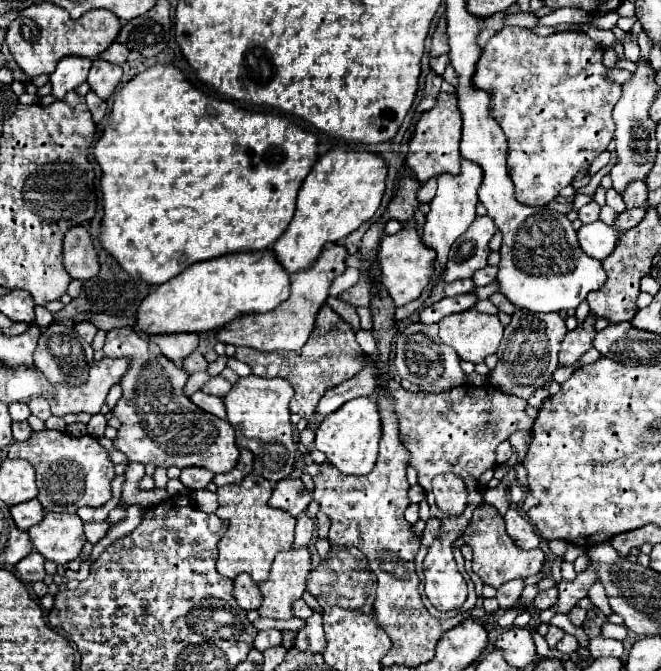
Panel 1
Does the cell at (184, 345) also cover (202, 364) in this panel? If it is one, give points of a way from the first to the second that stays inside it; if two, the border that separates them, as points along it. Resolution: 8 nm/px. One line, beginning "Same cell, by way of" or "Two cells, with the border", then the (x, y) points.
Two cells, with the border (182, 367), (183, 362), (192, 353), (194, 353), (194, 351), (197, 350)

